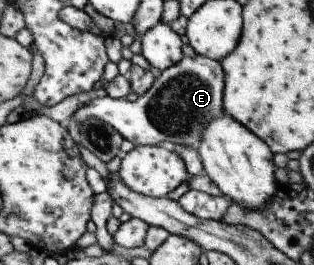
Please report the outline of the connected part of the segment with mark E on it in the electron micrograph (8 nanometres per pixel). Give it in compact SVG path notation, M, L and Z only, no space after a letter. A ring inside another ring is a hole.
M199 54L193 57L183 56L159 75L151 90L134 102L129 102L126 98L115 99L109 95L95 98L77 109L73 118L79 125L89 118L105 120L135 147L159 146L163 141L170 141L177 147L195 148L200 143L208 122L222 114L224 82L221 63Z

